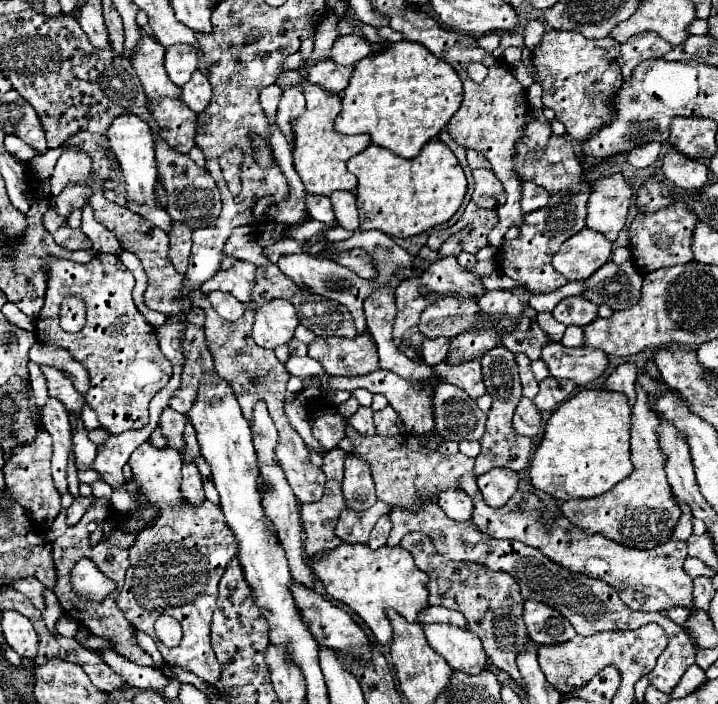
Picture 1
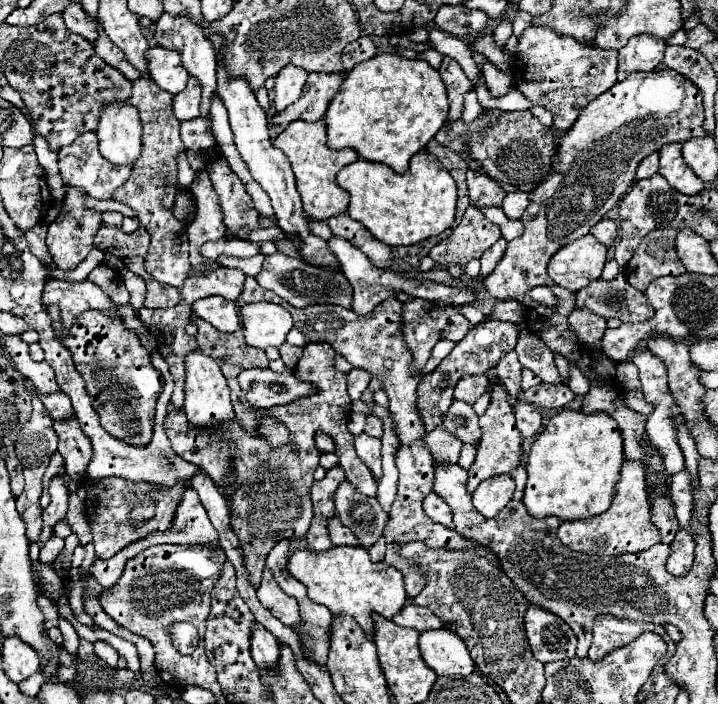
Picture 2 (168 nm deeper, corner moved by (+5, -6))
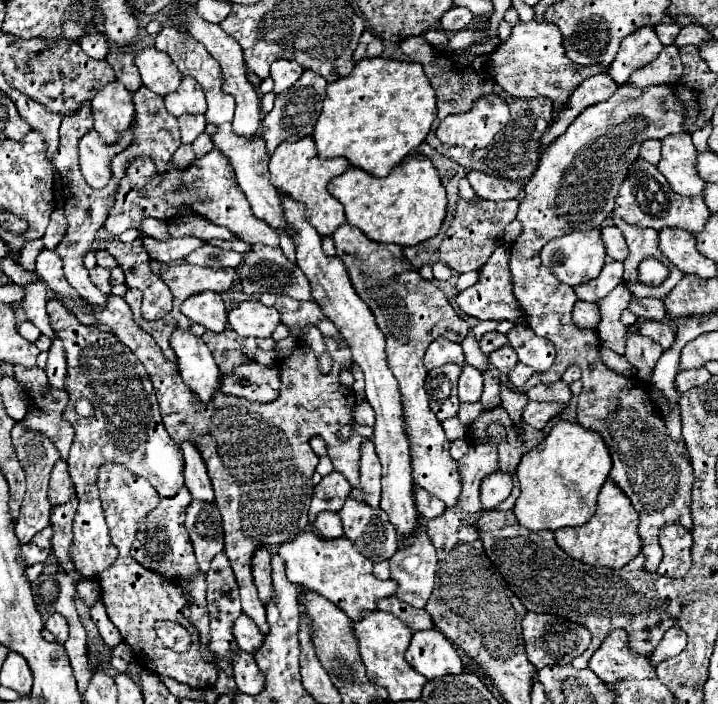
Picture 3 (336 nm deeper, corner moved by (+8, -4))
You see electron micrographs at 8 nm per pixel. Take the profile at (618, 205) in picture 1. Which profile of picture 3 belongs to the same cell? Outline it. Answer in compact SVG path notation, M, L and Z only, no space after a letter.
M604 226L604 228L600 228L600 234L602 234L602 240L604 240L608 256L612 260L624 262L626 256L628 256L628 248L626 248L622 232L616 226Z

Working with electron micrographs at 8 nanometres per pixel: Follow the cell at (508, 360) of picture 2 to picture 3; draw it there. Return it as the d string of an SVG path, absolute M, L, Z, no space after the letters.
M506 344L506 346L498 348L496 352L492 352L492 354L488 356L488 360L490 360L490 364L492 364L494 368L500 370L500 374L508 374L508 372L516 366L516 362L518 362L516 352L510 348L510 344Z

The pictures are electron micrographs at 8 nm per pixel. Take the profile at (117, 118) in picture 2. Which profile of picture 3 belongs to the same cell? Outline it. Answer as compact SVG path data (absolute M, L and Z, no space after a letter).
M116 80L94 96L92 118L94 130L106 144L114 144L118 136L130 130L134 120L134 102L132 94L124 88L122 82Z

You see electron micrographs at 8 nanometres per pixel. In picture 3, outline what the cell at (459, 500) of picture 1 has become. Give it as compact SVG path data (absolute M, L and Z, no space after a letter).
M416 488L416 510L426 518L426 520L432 520L432 518L438 518L442 516L442 512L446 510L444 502L430 496L424 488Z

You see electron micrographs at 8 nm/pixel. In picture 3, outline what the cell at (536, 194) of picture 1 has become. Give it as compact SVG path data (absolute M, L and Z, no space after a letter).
M460 198L458 208L454 212L454 222L450 224L440 248L438 248L438 260L448 264L456 272L470 272L480 270L482 264L490 258L490 254L502 244L504 228L516 218L518 200L504 200L504 202L486 202L480 200L478 204L470 204L468 200Z

